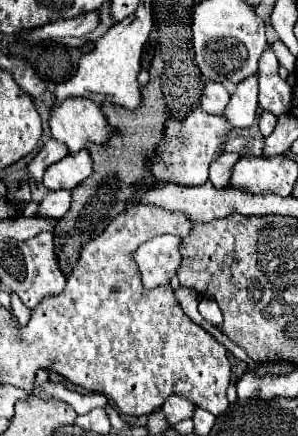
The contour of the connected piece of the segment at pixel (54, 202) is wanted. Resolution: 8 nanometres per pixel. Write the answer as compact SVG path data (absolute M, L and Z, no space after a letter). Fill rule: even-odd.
M51 191L43 203L39 203L39 215L41 217L53 217L61 219L71 207L71 191Z

